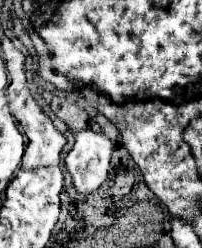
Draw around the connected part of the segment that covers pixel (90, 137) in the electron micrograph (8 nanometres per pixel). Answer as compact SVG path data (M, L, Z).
M92 130L76 132L76 144L66 156L66 168L80 194L92 194L106 182L112 152L114 144L104 134Z

